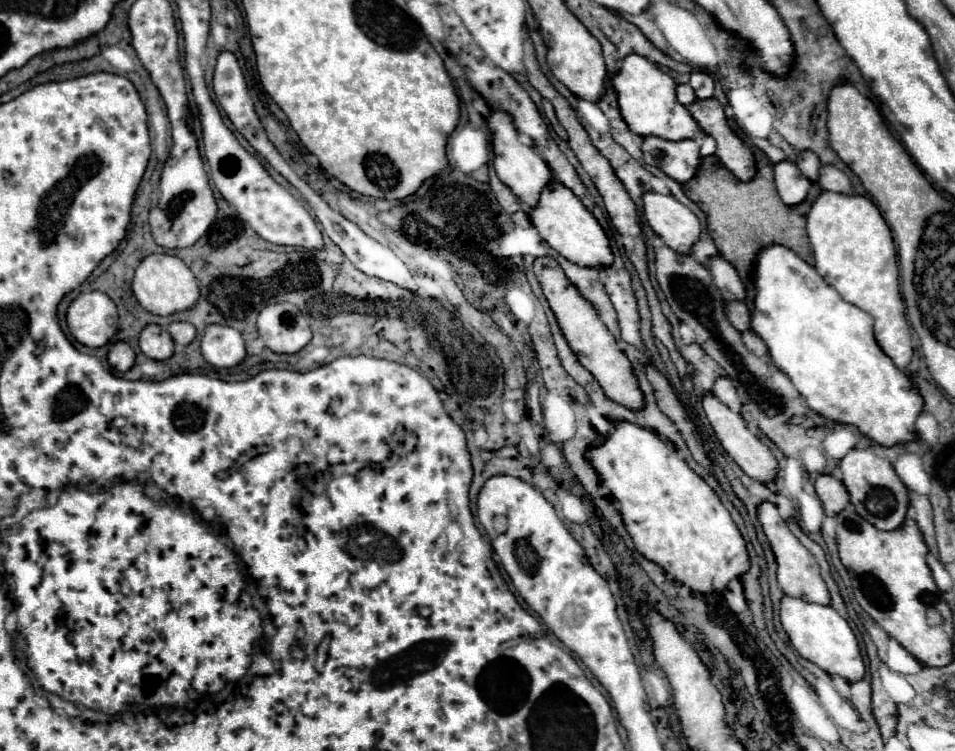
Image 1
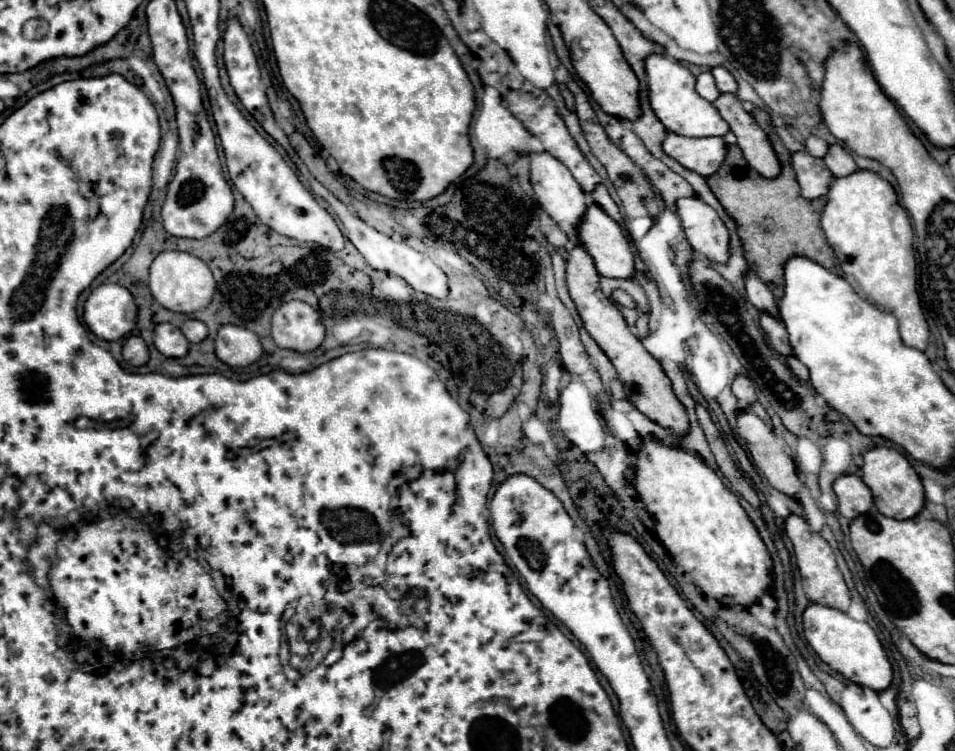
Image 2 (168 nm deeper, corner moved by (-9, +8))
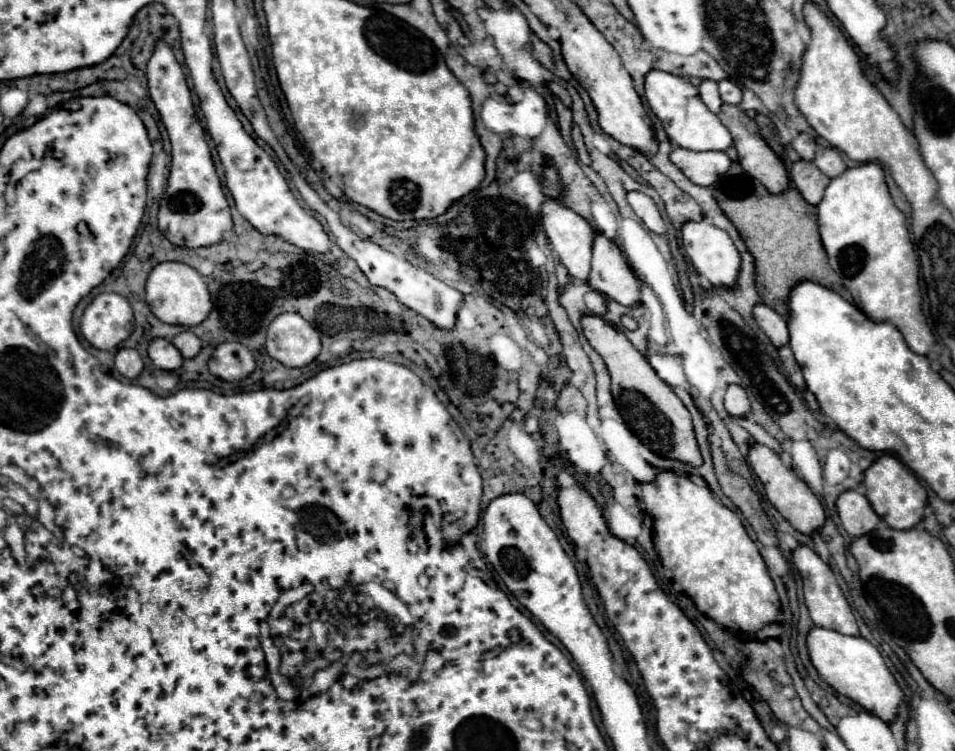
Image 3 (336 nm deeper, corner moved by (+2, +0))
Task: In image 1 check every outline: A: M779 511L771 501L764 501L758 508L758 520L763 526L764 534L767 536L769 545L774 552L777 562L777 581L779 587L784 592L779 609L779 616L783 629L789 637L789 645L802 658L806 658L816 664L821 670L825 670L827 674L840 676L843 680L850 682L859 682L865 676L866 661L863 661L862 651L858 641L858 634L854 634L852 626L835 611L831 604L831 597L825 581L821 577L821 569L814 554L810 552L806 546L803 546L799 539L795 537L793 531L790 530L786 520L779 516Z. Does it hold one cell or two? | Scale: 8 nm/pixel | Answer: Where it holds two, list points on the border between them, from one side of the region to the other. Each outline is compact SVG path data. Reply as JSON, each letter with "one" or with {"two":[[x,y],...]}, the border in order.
{"A":{"two":[[784,595],[799,597],[805,601],[822,605],[829,605]]}}

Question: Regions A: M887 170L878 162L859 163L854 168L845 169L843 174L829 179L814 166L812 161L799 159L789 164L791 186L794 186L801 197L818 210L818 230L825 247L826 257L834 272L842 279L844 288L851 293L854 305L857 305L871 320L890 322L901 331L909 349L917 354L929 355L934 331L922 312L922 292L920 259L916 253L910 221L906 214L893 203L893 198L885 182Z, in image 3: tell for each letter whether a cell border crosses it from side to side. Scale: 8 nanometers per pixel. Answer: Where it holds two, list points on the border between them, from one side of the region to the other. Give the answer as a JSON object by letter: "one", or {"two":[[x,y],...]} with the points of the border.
{"A":{"two":[[830,179],[823,192],[817,205]]}}

